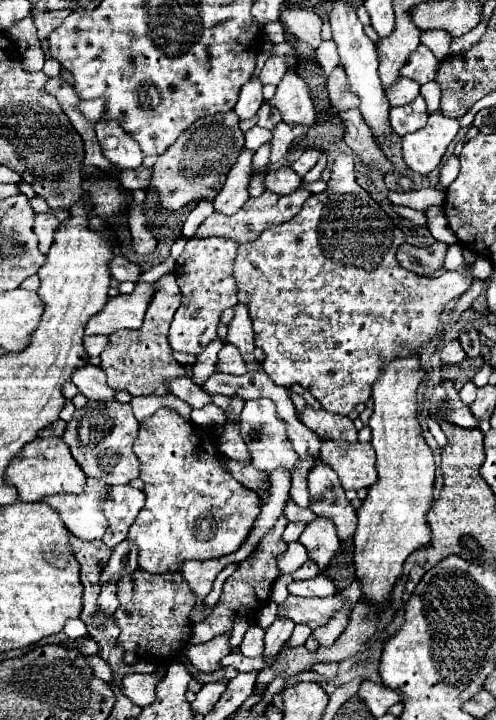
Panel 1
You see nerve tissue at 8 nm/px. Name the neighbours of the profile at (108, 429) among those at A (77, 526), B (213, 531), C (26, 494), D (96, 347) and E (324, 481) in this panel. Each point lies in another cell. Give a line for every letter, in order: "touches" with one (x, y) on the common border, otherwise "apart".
A: touches (99, 480)
B: touches (134, 452)
C: touches (73, 457)
D: apart
E: apart

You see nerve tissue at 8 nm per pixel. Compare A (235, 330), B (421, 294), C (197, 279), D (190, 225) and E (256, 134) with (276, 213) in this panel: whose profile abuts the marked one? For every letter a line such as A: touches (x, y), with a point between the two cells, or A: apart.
A: apart
B: touches (277, 223)
C: touches (217, 237)
D: touches (202, 222)
E: apart

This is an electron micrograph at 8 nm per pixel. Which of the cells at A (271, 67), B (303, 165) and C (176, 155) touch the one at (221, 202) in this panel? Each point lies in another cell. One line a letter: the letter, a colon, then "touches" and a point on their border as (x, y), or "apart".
A: apart
B: apart
C: touches (238, 156)

